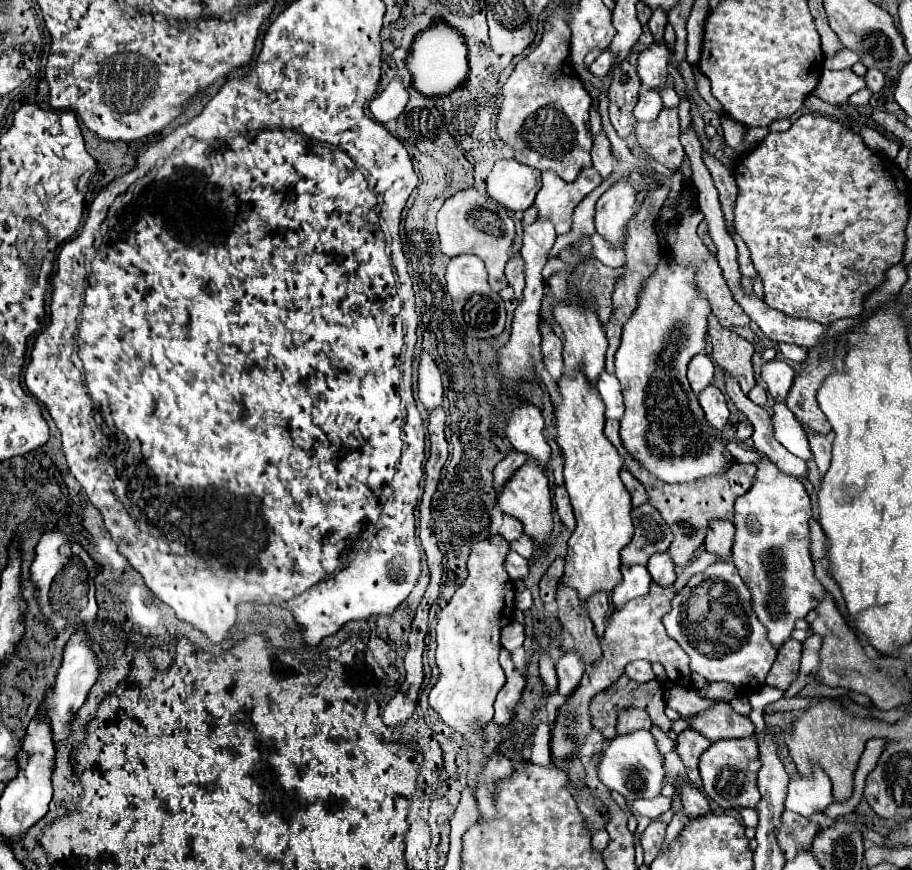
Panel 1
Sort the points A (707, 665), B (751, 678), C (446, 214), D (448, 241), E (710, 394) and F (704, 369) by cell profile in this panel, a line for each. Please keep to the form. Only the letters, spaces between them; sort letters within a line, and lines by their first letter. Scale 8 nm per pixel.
A B
C D
E
F

